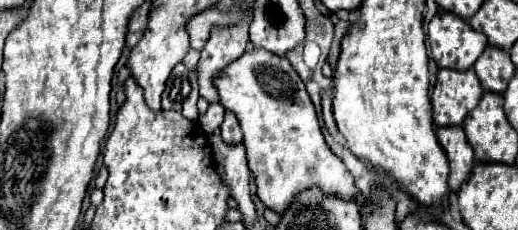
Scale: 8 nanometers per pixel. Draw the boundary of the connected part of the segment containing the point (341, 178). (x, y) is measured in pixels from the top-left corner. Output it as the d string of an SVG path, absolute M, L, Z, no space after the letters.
M267 50L245 52L215 76L215 88L221 106L233 112L241 124L257 196L267 208L283 214L295 194L311 186L339 194L345 200L359 200L361 194L353 184L353 176L325 144L315 106L287 58L269 54Z

